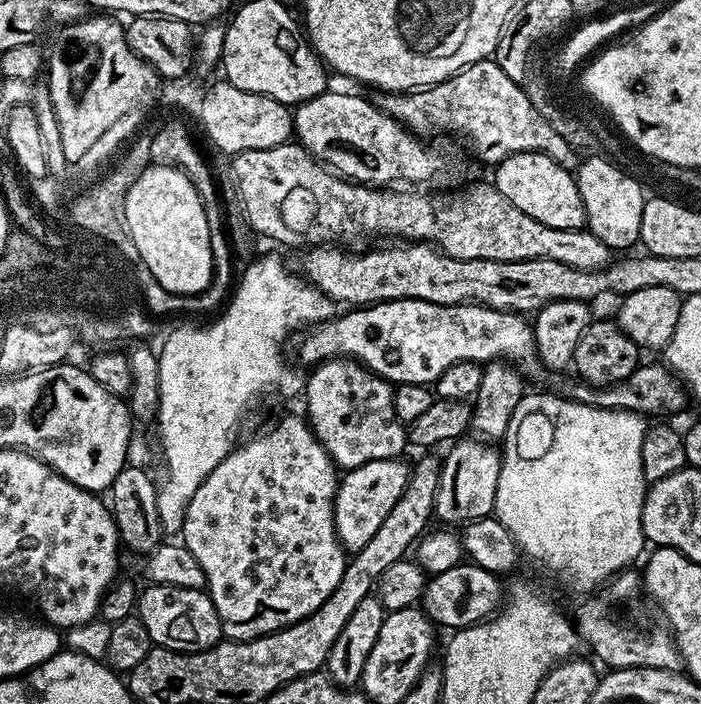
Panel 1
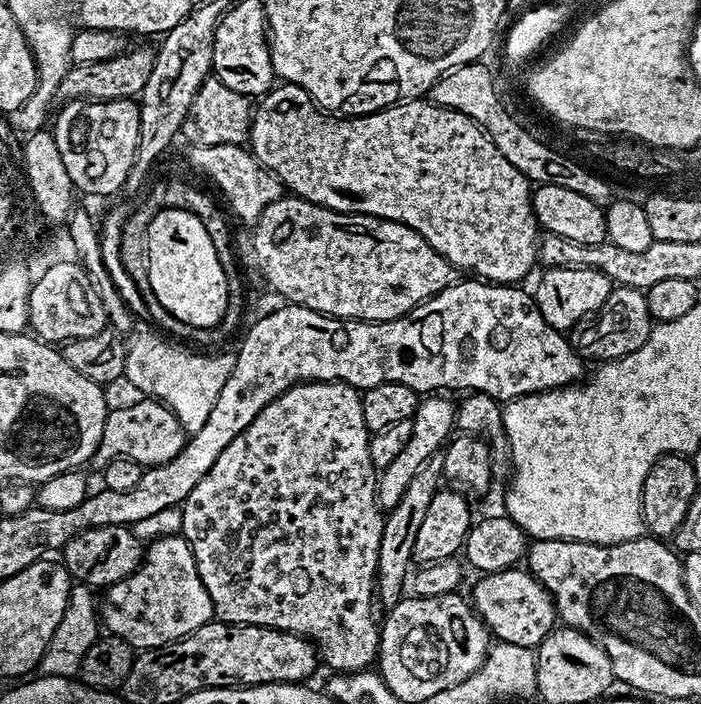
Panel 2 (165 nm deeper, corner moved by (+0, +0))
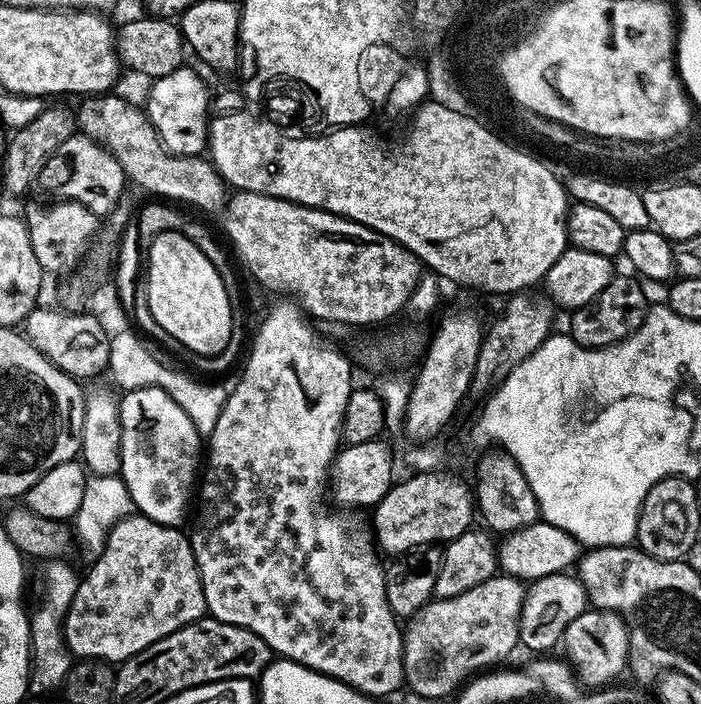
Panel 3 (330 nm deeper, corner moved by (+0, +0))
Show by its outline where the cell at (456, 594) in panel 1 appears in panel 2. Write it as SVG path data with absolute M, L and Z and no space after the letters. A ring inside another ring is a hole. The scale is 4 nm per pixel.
M523 567L507 568L501 572L490 572L479 577L480 581L472 588L470 603L477 616L483 620L489 633L499 643L526 646L533 650L539 649L540 643L557 627L556 604L552 595L532 577L532 573Z

